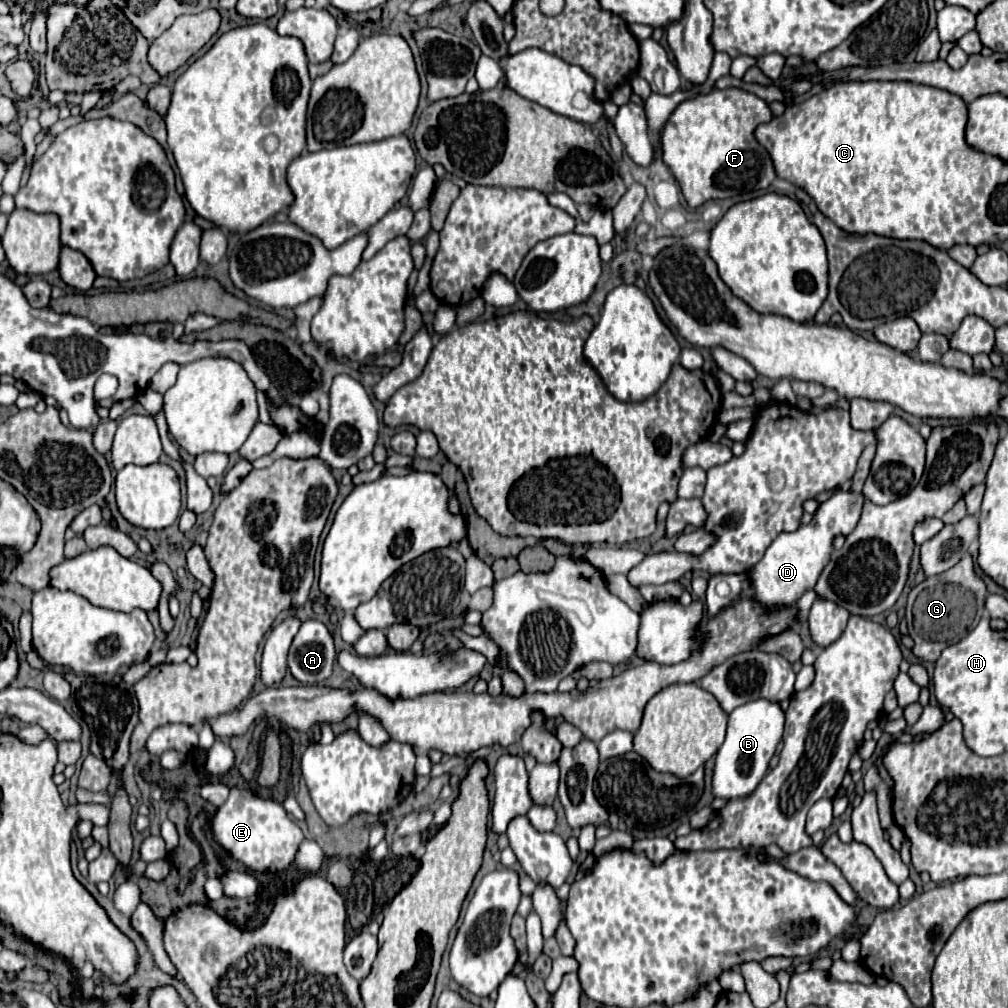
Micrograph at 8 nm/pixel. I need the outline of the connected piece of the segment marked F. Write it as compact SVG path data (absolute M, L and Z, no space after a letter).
M715 89L709 95L683 101L667 119L663 131L663 161L673 171L689 207L711 199L727 199L763 191L777 177L771 155L755 139L755 129L773 119L769 105L741 89Z

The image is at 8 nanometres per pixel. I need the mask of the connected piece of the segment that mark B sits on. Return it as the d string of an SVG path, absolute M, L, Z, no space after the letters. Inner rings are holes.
M749 701L749 705L741 705L741 709L729 713L727 737L717 751L713 769L711 785L715 797L731 801L739 797L749 797L757 789L757 785L767 775L769 761L783 737L783 723L785 715L781 707L773 705L771 701Z

